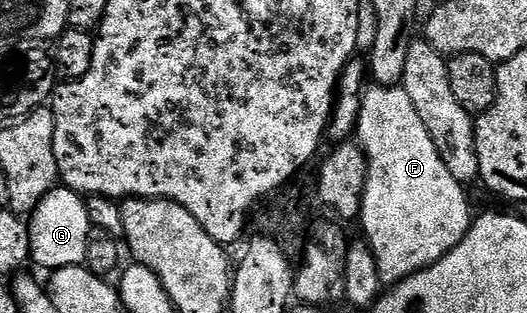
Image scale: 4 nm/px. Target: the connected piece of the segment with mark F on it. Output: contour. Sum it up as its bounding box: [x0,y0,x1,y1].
[356,85,472,284]

